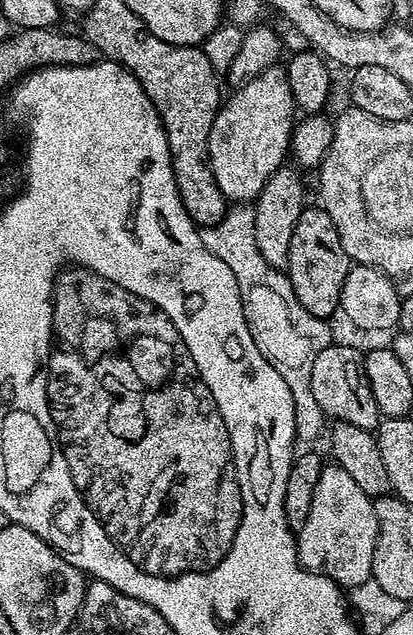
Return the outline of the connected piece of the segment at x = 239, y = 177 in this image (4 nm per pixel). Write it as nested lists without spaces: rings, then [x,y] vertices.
[[[282,65],[264,69],[264,73],[252,76],[248,82],[235,86],[233,90],[227,99],[225,96],[218,108],[218,116],[212,121],[212,133],[208,133],[208,157],[216,185],[220,185],[220,193],[224,193],[231,204],[246,205],[257,200],[268,177],[272,177],[272,173],[276,173],[287,162],[290,136],[294,134],[296,108],[292,88],[288,86],[286,68]]]

